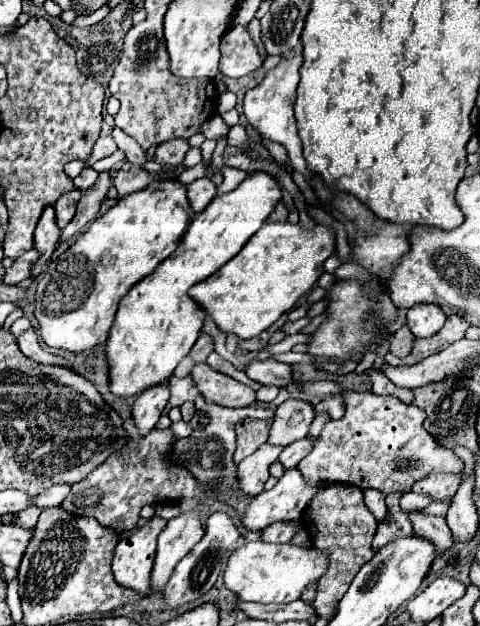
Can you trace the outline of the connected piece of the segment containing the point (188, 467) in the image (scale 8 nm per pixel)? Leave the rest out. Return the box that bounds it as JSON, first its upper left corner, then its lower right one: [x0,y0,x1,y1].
[168,388,290,502]

